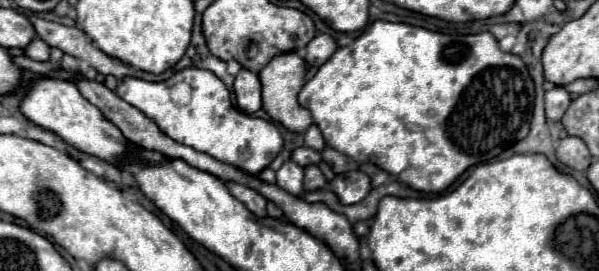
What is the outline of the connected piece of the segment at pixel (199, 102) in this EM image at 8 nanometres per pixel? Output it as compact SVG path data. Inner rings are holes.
M185 68L163 82L123 78L117 94L131 106L143 110L143 114L147 114L151 120L155 120L169 138L175 138L177 142L183 142L185 146L191 146L199 152L205 152L219 162L227 162L239 170L247 170L249 174L259 174L261 170L265 170L283 148L283 138L277 126L273 122L237 110L230 100L227 86L209 70ZM177 82L187 82L193 90L191 102L185 106L177 106L171 102L169 88Z

